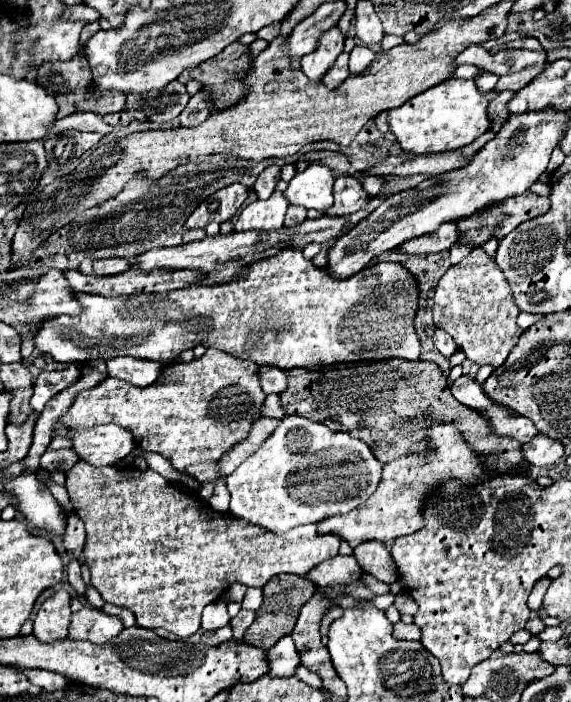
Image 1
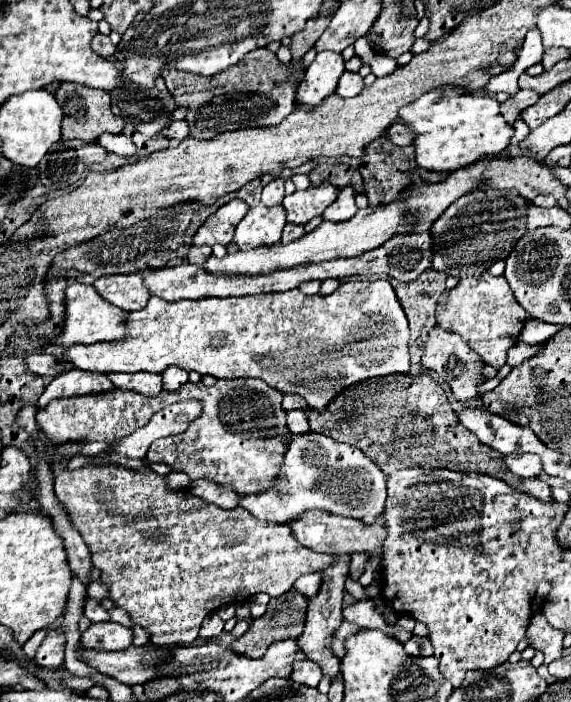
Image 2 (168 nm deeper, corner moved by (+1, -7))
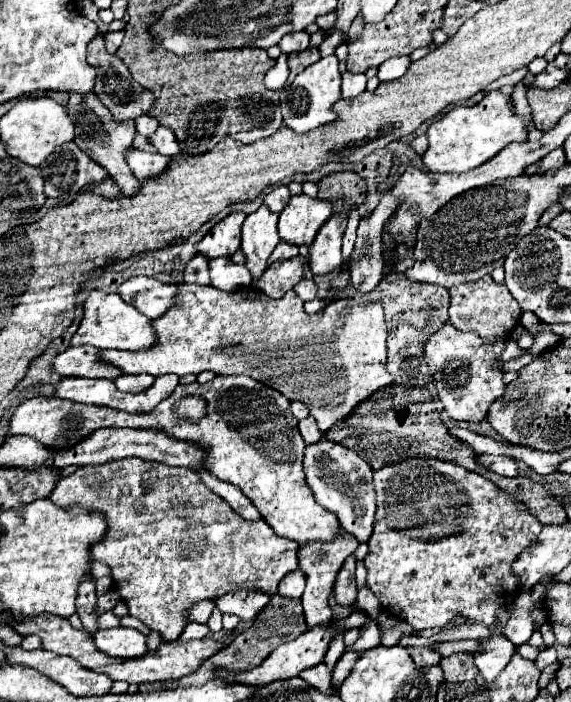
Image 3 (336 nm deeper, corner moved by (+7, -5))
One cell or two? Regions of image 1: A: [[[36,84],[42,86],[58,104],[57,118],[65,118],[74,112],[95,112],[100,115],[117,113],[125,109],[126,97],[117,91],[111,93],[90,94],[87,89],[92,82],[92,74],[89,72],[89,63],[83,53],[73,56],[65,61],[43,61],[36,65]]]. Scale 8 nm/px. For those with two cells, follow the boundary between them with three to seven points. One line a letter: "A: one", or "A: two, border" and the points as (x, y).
A: one

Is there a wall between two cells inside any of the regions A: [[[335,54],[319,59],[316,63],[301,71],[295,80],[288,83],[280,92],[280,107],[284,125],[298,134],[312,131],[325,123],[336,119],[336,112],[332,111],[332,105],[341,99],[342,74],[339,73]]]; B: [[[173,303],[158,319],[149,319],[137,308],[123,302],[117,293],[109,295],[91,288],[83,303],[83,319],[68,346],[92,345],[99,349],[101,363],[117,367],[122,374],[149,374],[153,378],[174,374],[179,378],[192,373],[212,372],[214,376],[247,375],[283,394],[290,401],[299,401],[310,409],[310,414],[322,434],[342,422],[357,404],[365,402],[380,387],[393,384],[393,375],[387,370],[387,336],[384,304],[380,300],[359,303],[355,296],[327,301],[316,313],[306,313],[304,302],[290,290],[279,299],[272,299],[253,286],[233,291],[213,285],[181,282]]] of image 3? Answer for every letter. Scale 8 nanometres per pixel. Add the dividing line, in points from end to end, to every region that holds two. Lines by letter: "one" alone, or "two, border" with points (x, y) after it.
A: one
B: two, border (152, 319), (155, 341), (151, 346), (138, 350), (99, 350)

